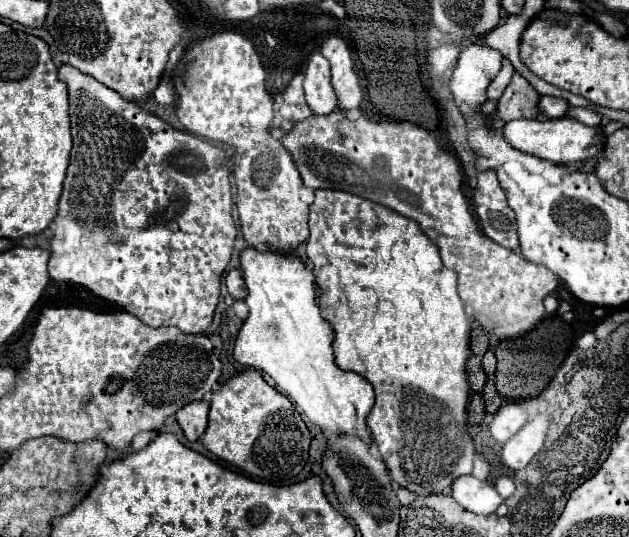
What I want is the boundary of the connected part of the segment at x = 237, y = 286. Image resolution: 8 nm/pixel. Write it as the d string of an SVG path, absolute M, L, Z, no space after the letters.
M230 270L226 274L224 282L226 282L226 288L228 288L232 298L244 298L246 296L246 286L244 286L244 278L242 278L240 270Z

